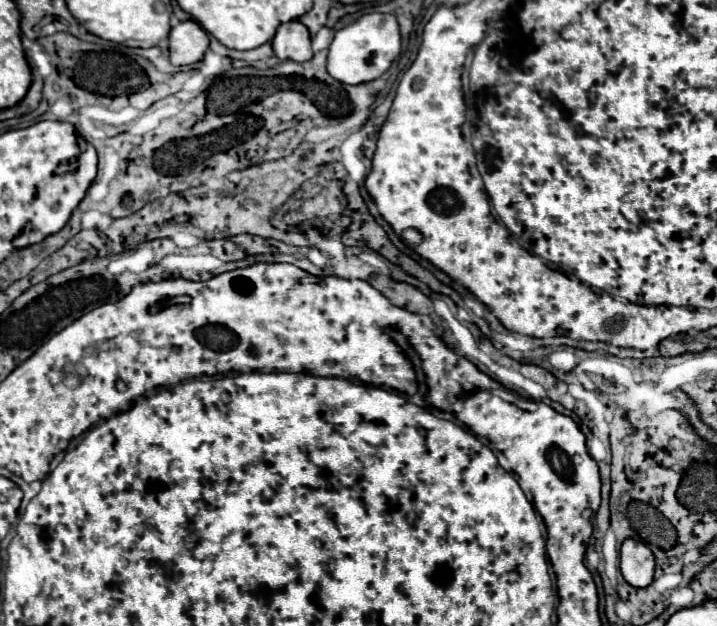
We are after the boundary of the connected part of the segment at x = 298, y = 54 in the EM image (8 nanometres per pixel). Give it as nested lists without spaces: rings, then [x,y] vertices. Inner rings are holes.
[[[300,21],[282,23],[272,39],[272,49],[278,59],[290,59],[304,63],[312,57],[308,29]]]

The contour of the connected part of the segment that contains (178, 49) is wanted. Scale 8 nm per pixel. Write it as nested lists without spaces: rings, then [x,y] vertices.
[[[182,21],[170,31],[172,65],[198,63],[208,49],[208,33],[196,21]]]

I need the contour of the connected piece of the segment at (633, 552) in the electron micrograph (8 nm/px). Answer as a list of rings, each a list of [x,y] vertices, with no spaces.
[[[628,537],[620,547],[620,571],[632,587],[646,587],[654,577],[654,555],[648,545]]]

